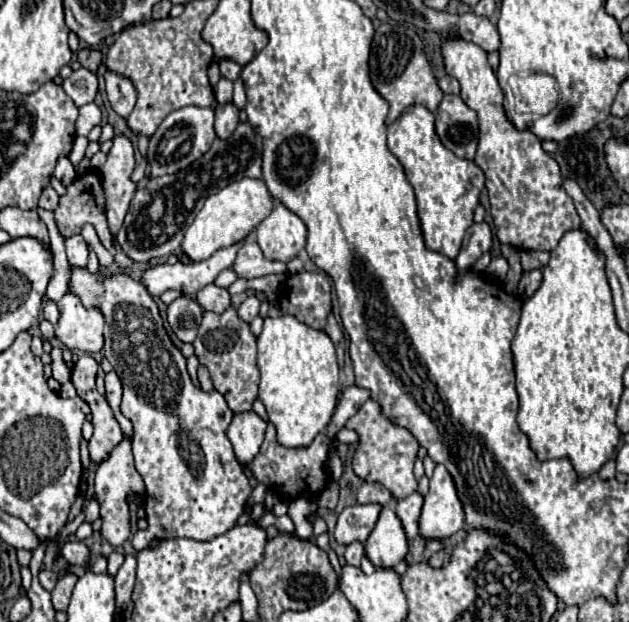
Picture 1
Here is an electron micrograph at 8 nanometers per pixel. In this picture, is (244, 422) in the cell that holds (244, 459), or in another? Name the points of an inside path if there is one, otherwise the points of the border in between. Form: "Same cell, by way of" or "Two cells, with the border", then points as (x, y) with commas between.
Same cell, by way of (248, 440)

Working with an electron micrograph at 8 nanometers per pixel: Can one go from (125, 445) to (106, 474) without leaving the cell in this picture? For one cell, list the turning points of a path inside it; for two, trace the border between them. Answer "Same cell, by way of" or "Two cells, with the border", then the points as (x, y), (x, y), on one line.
Same cell, by way of (115, 460)

